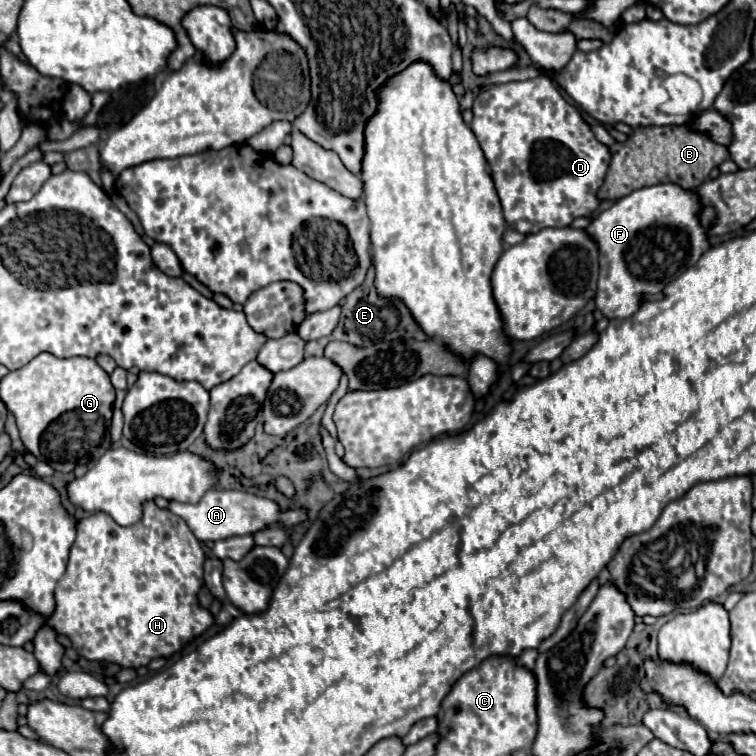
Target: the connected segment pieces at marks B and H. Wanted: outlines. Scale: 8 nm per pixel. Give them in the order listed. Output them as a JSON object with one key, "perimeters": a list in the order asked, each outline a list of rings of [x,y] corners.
{"perimeters":[[[[688,125],[674,127],[636,127],[624,143],[610,147],[612,161],[600,187],[600,199],[620,199],[632,191],[658,183],[678,183],[684,189],[696,189],[710,175],[712,167],[730,159],[728,147],[718,145],[708,133],[692,131]]],[[[146,503],[144,517],[130,527],[120,527],[108,513],[92,513],[78,523],[68,569],[54,591],[56,611],[50,619],[50,627],[54,627],[56,633],[68,635],[74,649],[90,661],[104,659],[138,669],[156,657],[170,657],[214,623],[210,611],[202,609],[196,597],[204,583],[202,565],[204,551],[200,541],[192,535],[188,525],[168,509]]]]}

